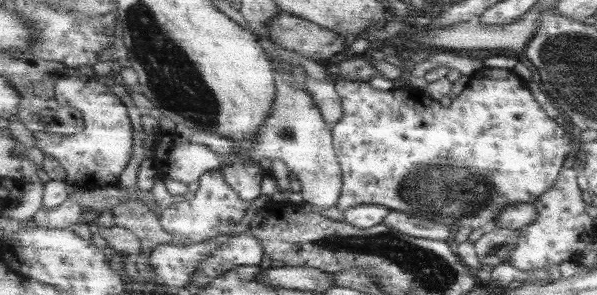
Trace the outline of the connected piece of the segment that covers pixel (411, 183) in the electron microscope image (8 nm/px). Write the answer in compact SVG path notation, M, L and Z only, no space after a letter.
M482 68L472 76L470 86L458 96L450 108L442 108L432 96L426 94L426 90L414 90L414 88L396 88L390 92L382 92L370 86L370 82L348 82L340 80L338 92L344 104L344 118L332 128L332 134L336 138L336 154L340 158L342 170L344 170L344 190L338 202L340 212L348 212L350 208L360 208L360 206L386 206L390 210L398 212L410 212L414 216L424 216L434 220L444 220L444 224L452 224L454 230L470 226L474 228L490 228L494 220L512 204L534 204L538 202L538 196L544 196L544 192L552 190L556 182L560 180L560 174L564 170L564 156L566 152L570 154L570 140L568 134L564 132L564 126L556 124L556 120L548 114L544 106L540 106L528 88L528 82L520 78L514 70L494 70L494 68Z

